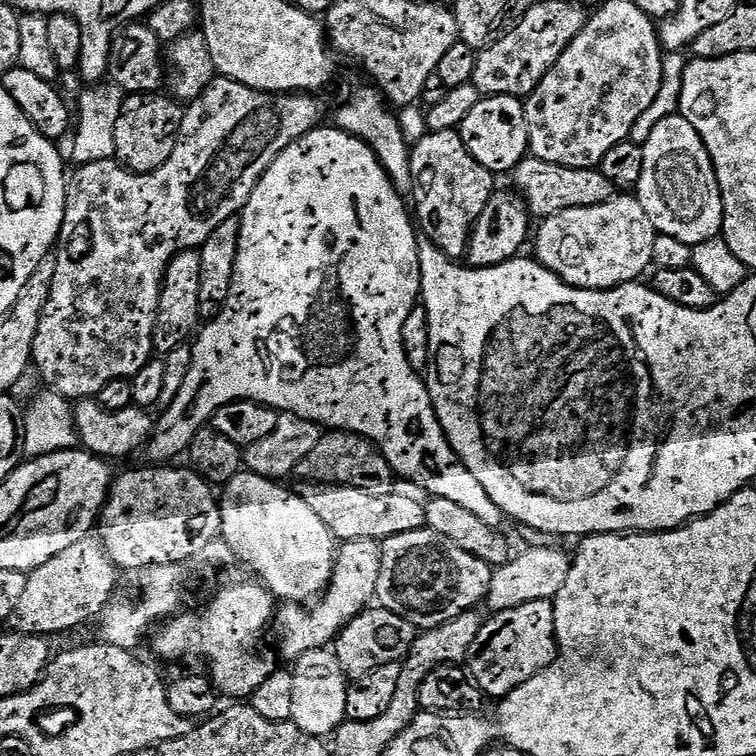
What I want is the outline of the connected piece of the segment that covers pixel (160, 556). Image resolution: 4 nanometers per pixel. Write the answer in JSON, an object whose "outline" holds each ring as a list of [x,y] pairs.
{"outline":[[[188,466],[152,467],[119,473],[98,517],[98,539],[120,570],[154,563],[183,565],[220,536],[220,502],[213,485]]]}

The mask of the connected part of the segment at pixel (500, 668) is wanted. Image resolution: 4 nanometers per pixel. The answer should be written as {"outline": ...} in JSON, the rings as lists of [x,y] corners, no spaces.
{"outline":[[[535,600],[489,615],[470,646],[466,668],[485,697],[503,698],[556,660],[556,627],[552,600]]]}

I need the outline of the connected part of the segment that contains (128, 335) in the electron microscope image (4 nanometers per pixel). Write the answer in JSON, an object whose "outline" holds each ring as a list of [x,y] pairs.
{"outline":[[[217,78],[211,80],[204,89],[201,90],[199,96],[195,100],[191,101],[184,108],[184,117],[180,123],[180,134],[176,137],[176,145],[174,150],[170,154],[170,158],[164,163],[158,170],[153,172],[129,172],[127,168],[121,166],[115,159],[103,160],[102,162],[94,162],[93,164],[82,164],[75,169],[76,173],[71,173],[70,179],[67,181],[66,187],[68,190],[68,197],[64,203],[64,221],[60,227],[60,238],[56,241],[54,249],[54,278],[52,279],[52,285],[50,286],[50,296],[46,302],[46,306],[42,310],[40,315],[40,321],[38,322],[38,330],[34,334],[32,339],[32,364],[34,365],[34,372],[41,376],[45,380],[44,384],[49,389],[56,391],[59,395],[65,396],[72,402],[79,402],[87,400],[89,398],[99,397],[102,386],[106,386],[106,382],[111,380],[127,380],[134,374],[138,374],[138,370],[142,370],[142,366],[146,366],[148,361],[153,359],[154,349],[152,347],[152,335],[156,329],[156,315],[158,314],[158,306],[160,305],[160,287],[164,284],[164,274],[168,269],[168,263],[179,254],[179,252],[186,252],[189,250],[198,250],[205,242],[206,238],[210,238],[210,234],[214,234],[214,230],[218,226],[222,226],[222,222],[226,222],[226,218],[237,215],[243,209],[244,203],[250,198],[250,194],[254,190],[254,186],[264,176],[264,171],[270,167],[274,161],[278,158],[278,154],[282,150],[289,148],[292,143],[299,138],[299,136],[305,136],[307,132],[311,132],[313,128],[317,127],[321,123],[320,120],[320,104],[316,101],[317,97],[312,94],[277,94],[274,92],[259,92],[254,90],[250,86],[242,86],[242,82],[234,82],[233,80],[225,80],[223,78]]]}

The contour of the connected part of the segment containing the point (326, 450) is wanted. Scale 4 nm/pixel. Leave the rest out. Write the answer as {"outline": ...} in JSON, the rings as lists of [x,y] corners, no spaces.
{"outline":[[[332,430],[321,435],[318,446],[314,446],[314,450],[310,450],[310,454],[306,454],[298,472],[299,475],[304,475],[301,477],[312,482],[345,484],[374,494],[386,494],[393,491],[394,488],[392,467],[386,462],[386,458],[381,454],[380,449],[372,441],[353,432]]]}

